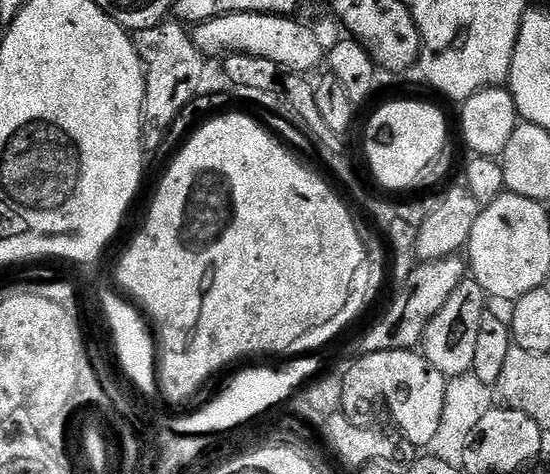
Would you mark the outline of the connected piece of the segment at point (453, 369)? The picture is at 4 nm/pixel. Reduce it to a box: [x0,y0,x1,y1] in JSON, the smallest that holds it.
[420,279,488,379]

